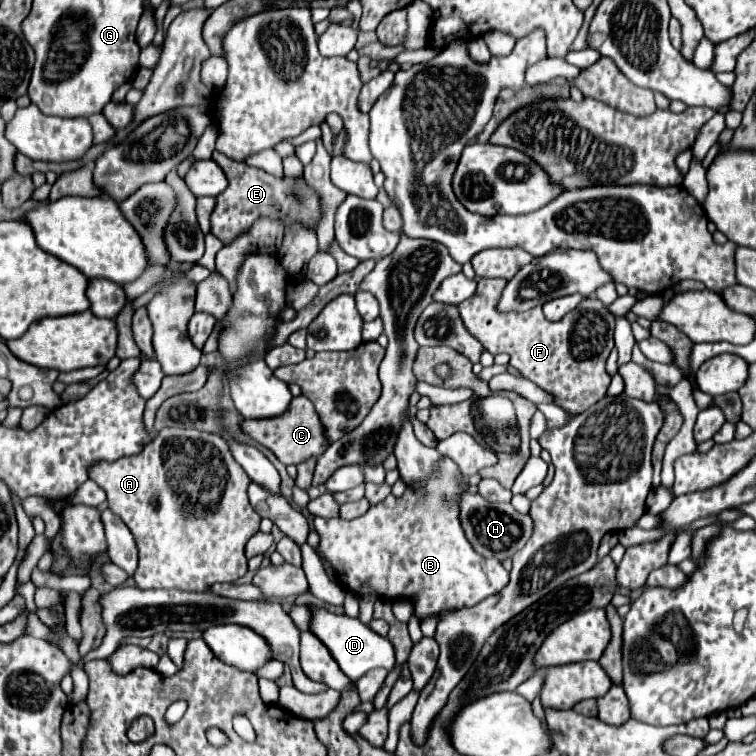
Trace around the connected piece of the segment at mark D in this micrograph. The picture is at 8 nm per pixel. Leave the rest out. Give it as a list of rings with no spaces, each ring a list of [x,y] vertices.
[[[310,607],[314,611],[314,619],[312,619],[312,633],[320,637],[320,641],[330,649],[332,657],[336,659],[336,663],[340,665],[340,669],[352,679],[358,681],[364,673],[368,673],[370,669],[386,669],[390,671],[396,663],[396,655],[394,655],[394,647],[392,643],[374,633],[368,625],[360,623],[358,619],[352,619],[348,615],[334,615],[326,609],[318,609],[318,607]]]

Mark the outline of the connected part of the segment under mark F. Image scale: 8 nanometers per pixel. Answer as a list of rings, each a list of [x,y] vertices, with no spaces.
[[[481,278],[478,281],[476,295],[458,305],[464,327],[492,355],[508,353],[510,365],[518,369],[526,379],[552,393],[556,397],[556,405],[574,415],[586,411],[606,395],[606,389],[610,385],[610,375],[606,373],[604,363],[614,349],[612,335],[616,317],[598,297],[584,299],[560,321],[548,321],[542,313],[542,307],[532,307],[528,311],[500,311],[498,301],[506,283],[508,281],[503,278]]]

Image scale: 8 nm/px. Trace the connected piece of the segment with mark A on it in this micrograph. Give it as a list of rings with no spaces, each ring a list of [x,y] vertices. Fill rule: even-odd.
[[[164,427],[138,455],[118,459],[112,467],[114,469],[102,469],[102,463],[98,463],[90,471],[90,479],[106,491],[108,509],[130,527],[136,539],[140,563],[134,581],[140,589],[204,591],[212,583],[234,583],[246,575],[248,559],[244,555],[244,543],[258,531],[260,515],[248,503],[246,491],[252,479],[232,459],[220,435],[198,429]]]

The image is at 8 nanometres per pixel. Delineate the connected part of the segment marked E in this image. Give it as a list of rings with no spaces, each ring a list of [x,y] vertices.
[[[214,151],[212,159],[228,177],[228,189],[216,197],[216,209],[212,213],[212,233],[224,243],[230,243],[236,235],[244,233],[260,215],[280,215],[282,219],[284,215],[292,215],[292,219],[308,219],[308,223],[316,227],[316,221],[320,217],[318,195],[306,185],[304,179],[278,179],[274,175],[268,175],[264,169],[246,165],[244,161],[228,159],[220,151]]]

